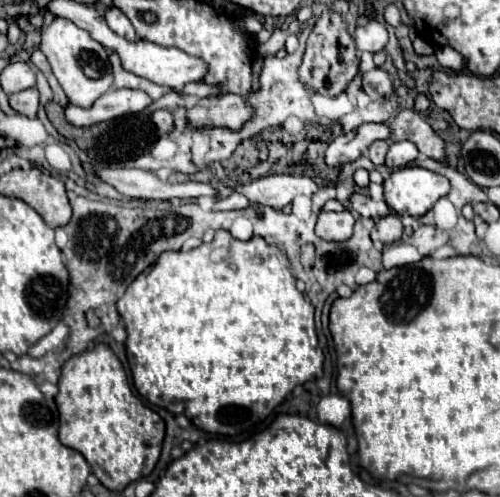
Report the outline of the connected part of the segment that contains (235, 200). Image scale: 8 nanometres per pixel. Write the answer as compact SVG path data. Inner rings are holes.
M233 193L229 199L223 199L223 201L217 201L217 203L213 203L213 209L245 209L245 207L249 207L251 203L249 203L249 199L245 197L245 195L239 195L239 193Z

